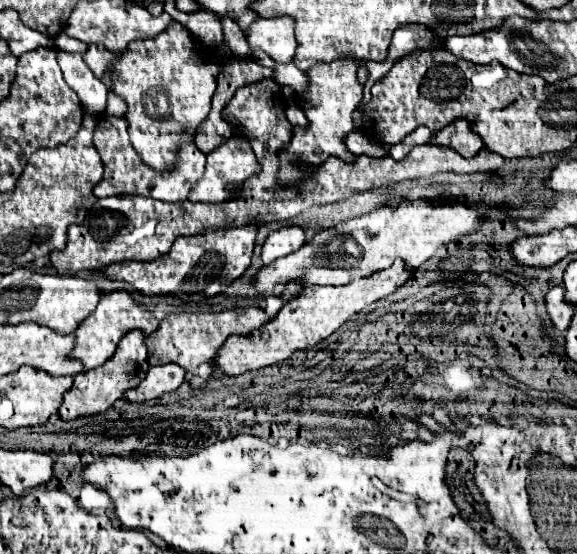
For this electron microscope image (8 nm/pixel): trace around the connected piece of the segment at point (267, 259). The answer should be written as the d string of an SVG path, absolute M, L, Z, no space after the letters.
M285 226L285 228L273 232L271 236L267 236L267 240L263 242L261 260L263 260L263 264L271 264L277 258L283 258L283 256L299 250L305 242L307 242L305 230L301 226Z

